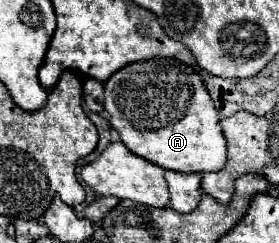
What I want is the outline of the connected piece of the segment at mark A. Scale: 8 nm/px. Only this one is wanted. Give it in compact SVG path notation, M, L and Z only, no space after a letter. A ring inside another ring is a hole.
M146 60L134 62L110 76L104 84L106 100L104 112L108 112L112 128L120 134L124 146L128 146L136 156L172 172L218 172L226 166L226 140L220 128L218 112L210 100L200 74L178 60Z

